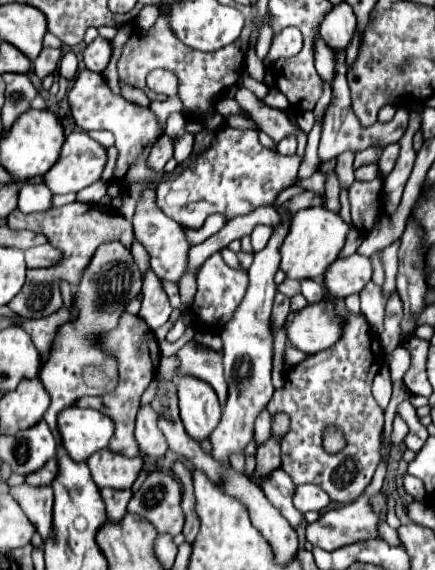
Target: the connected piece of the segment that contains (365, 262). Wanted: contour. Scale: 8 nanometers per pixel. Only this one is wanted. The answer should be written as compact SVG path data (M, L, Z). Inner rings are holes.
M358 253L350 257L342 257L326 269L322 275L324 287L332 297L348 297L352 293L360 293L362 287L370 281L372 275L372 265L368 257L362 257Z

